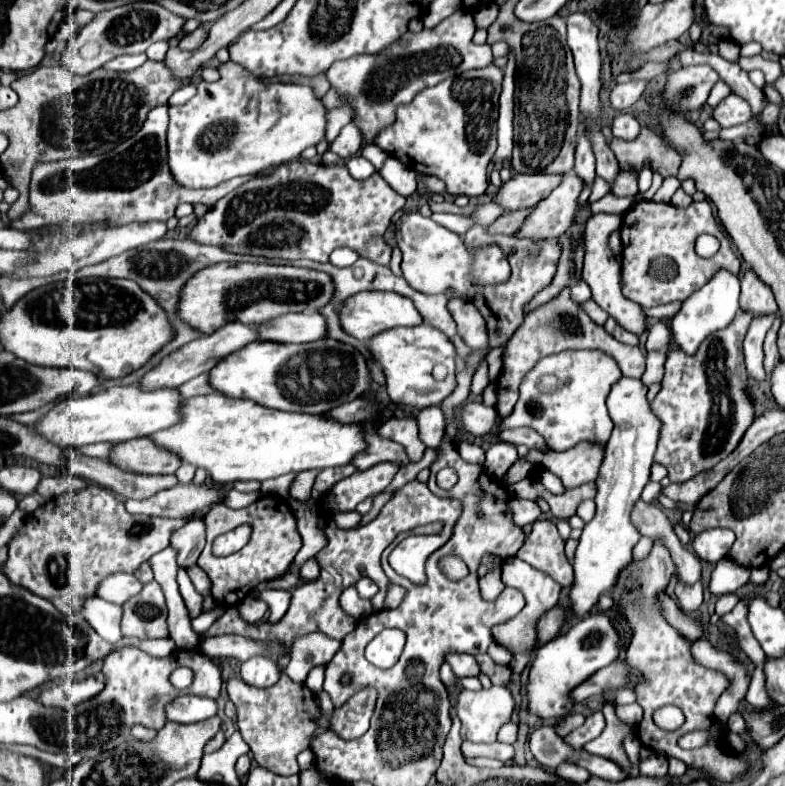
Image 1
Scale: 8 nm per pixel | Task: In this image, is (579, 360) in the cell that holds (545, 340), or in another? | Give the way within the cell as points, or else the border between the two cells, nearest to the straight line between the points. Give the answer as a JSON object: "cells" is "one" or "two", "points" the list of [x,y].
{"cells":"two","points":[[511,413],[515,408],[516,400],[518,400],[522,378],[545,357],[562,353],[569,349],[599,350],[616,361],[622,376]]}

